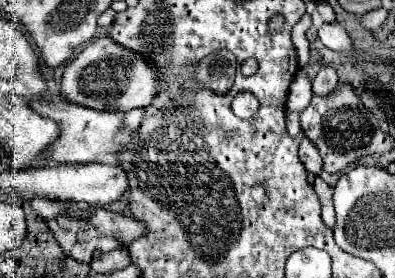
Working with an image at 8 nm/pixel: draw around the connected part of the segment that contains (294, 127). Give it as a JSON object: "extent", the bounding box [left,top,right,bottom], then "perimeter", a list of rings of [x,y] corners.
{"extent":[287,112,302,138],"perimeter":[[[293,112],[293,114],[287,115],[287,131],[292,138],[296,138],[302,132],[299,122],[299,115],[300,113],[297,112]]]}

